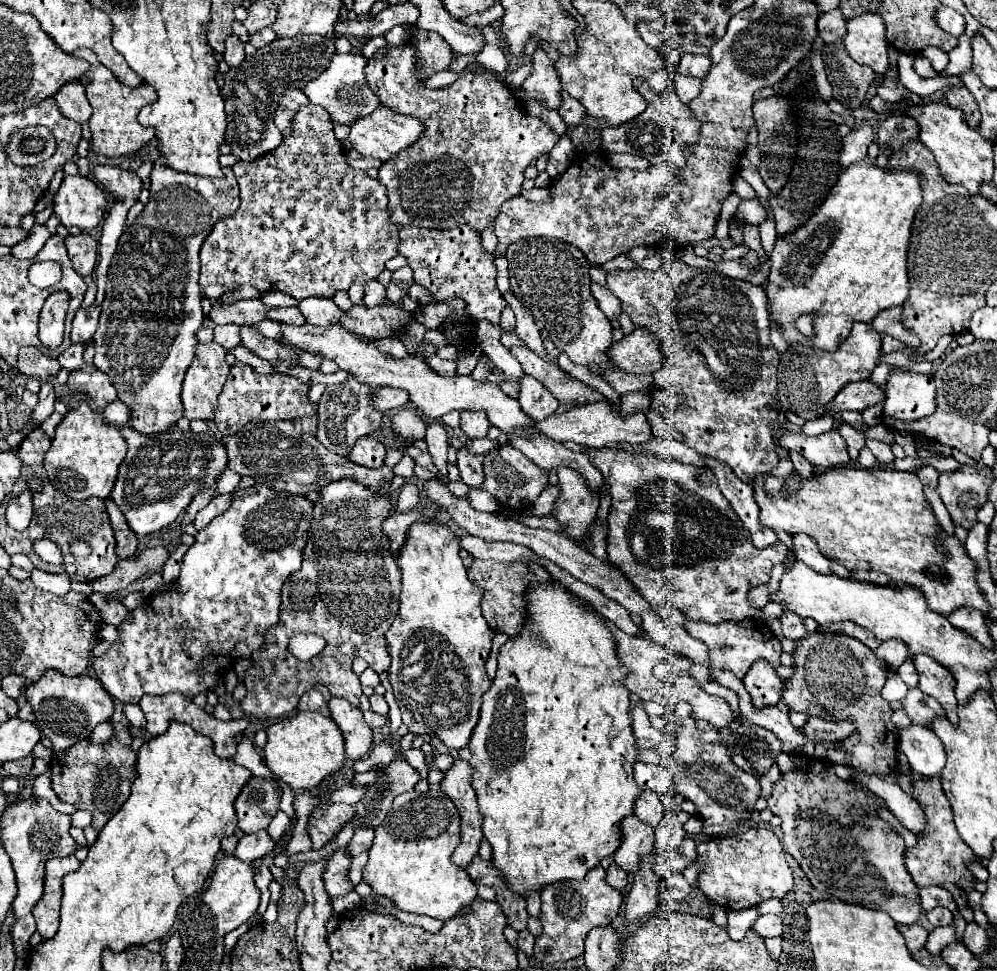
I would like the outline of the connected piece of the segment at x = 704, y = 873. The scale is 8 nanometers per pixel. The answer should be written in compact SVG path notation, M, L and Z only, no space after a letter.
M765 827L747 829L733 837L707 839L697 843L697 865L701 869L697 885L717 905L725 909L757 907L769 897L785 897L793 889L793 869L781 839Z

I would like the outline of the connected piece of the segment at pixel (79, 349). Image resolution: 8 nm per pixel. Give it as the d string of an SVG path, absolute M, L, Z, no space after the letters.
M73 343L71 345L71 349L67 349L65 353L61 353L61 357L57 357L57 361L59 361L59 365L61 367L65 367L65 369L69 369L69 371L73 371L75 367L81 367L85 361L83 361L83 345L77 345L77 343Z

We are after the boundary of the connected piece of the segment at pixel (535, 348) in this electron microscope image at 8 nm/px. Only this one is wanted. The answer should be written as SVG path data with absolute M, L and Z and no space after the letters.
M505 293L503 297L505 297L507 305L509 305L509 307L513 309L513 313L515 313L515 319L517 319L517 323L515 323L515 333L519 335L519 339L521 339L533 353L541 355L541 359L545 359L545 361L551 363L551 365L557 365L557 359L555 359L555 357L549 357L547 351L545 351L545 347L543 347L543 339L541 339L541 333L539 333L539 329L537 329L537 325L535 325L535 321L533 321L533 315L515 299L513 293Z

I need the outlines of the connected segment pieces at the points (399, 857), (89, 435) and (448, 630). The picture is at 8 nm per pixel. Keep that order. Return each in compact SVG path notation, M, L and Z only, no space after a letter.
M429 789L427 793L409 791L397 795L389 813L385 815L383 825L375 829L375 841L369 849L369 861L363 869L363 879L373 887L381 897L389 897L401 911L437 917L447 921L459 913L461 907L471 905L477 897L477 883L467 875L465 869L453 865L451 855L461 843L461 815L453 801L443 791Z
M81 399L57 425L51 449L45 453L45 471L49 483L71 499L87 499L93 495L99 499L107 499L117 479L117 469L125 457L125 451L127 443L121 437L119 429L105 423L91 409L91 405Z
M417 521L409 527L409 537L399 555L395 555L401 571L401 607L399 617L385 633L391 655L391 687L403 711L403 723L411 733L433 733L443 739L451 749L461 749L469 743L471 731L479 719L481 695L489 689L491 681L485 675L485 661L491 651L493 631L481 615L481 587L469 577L459 557L459 537L439 521Z

